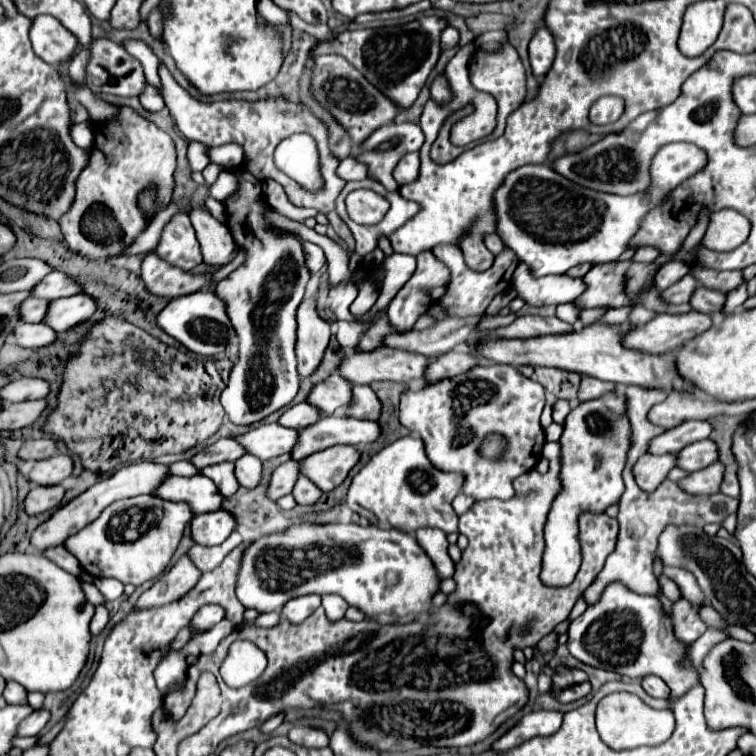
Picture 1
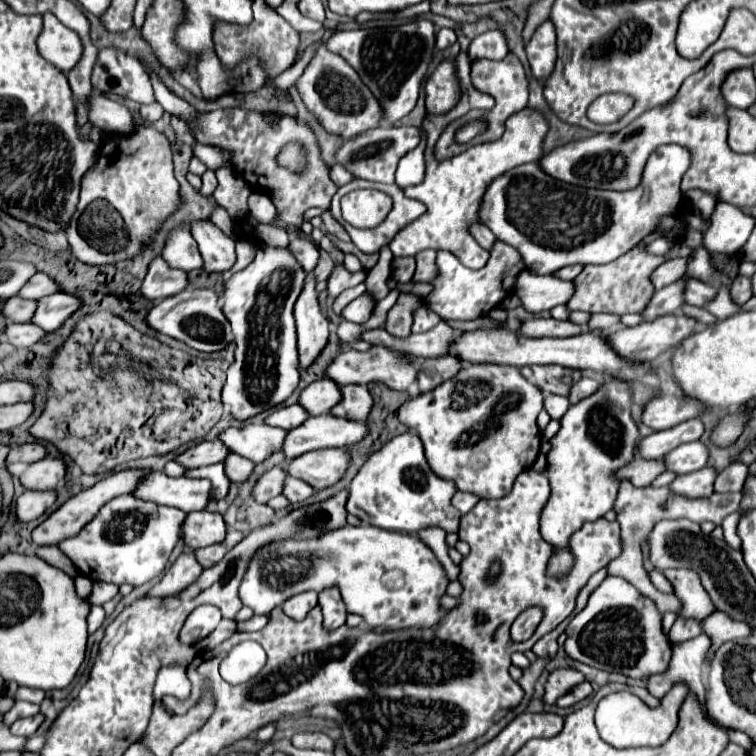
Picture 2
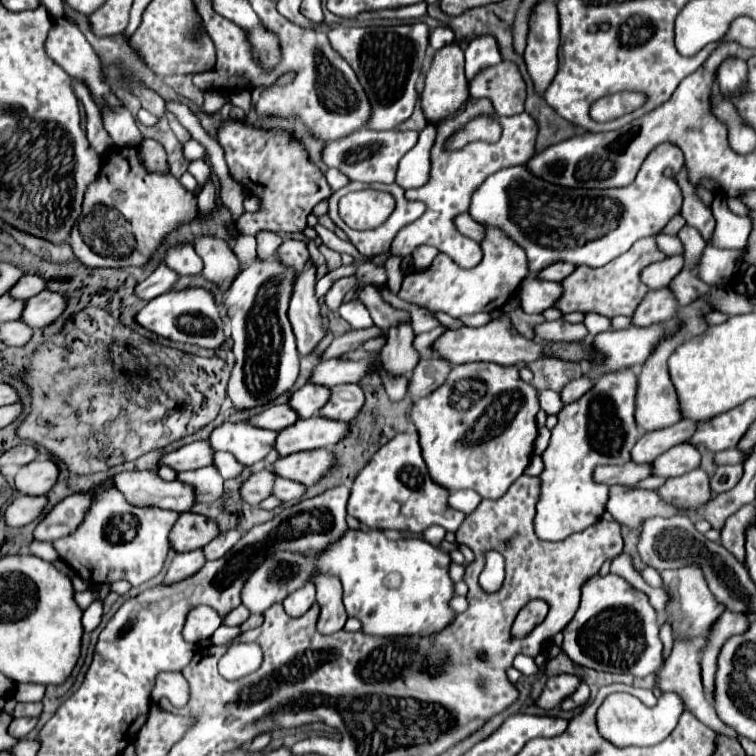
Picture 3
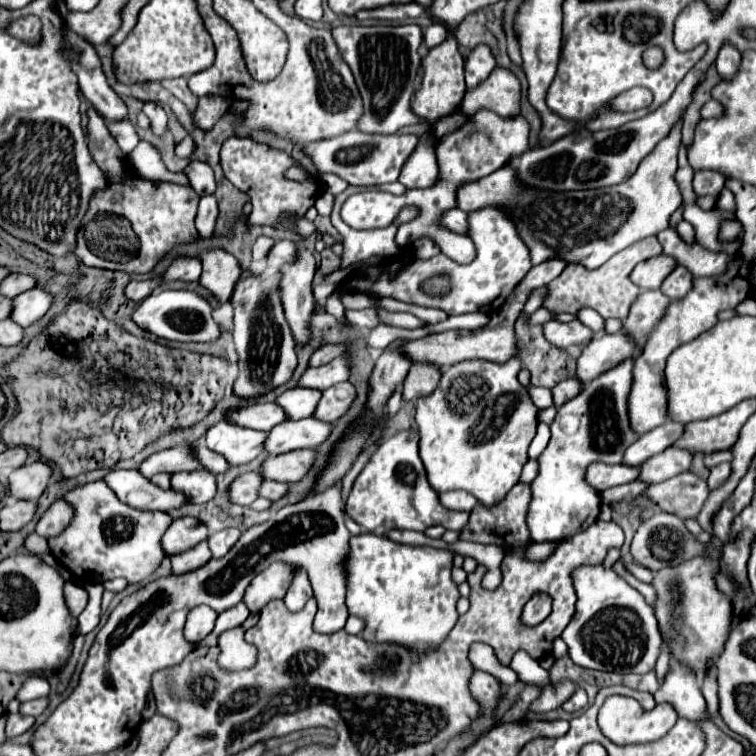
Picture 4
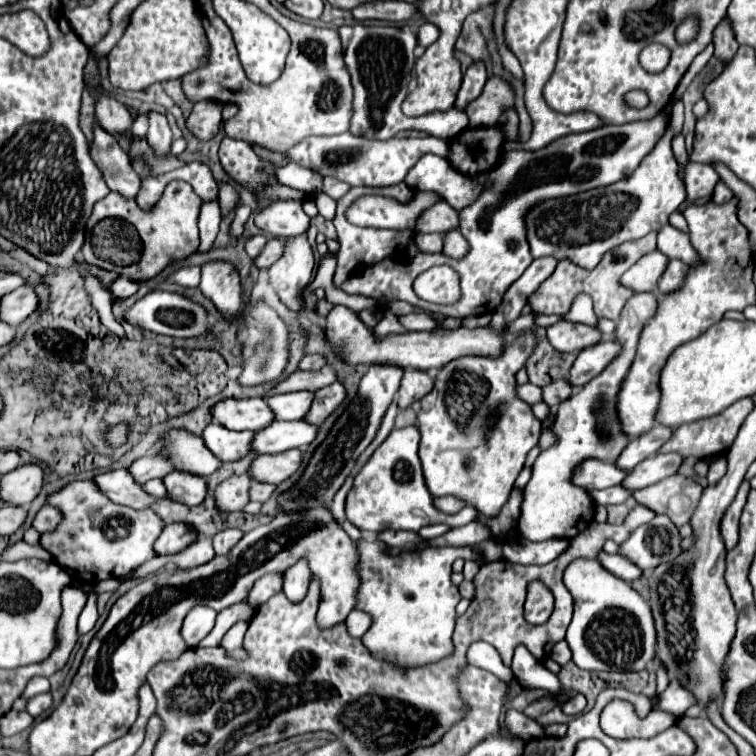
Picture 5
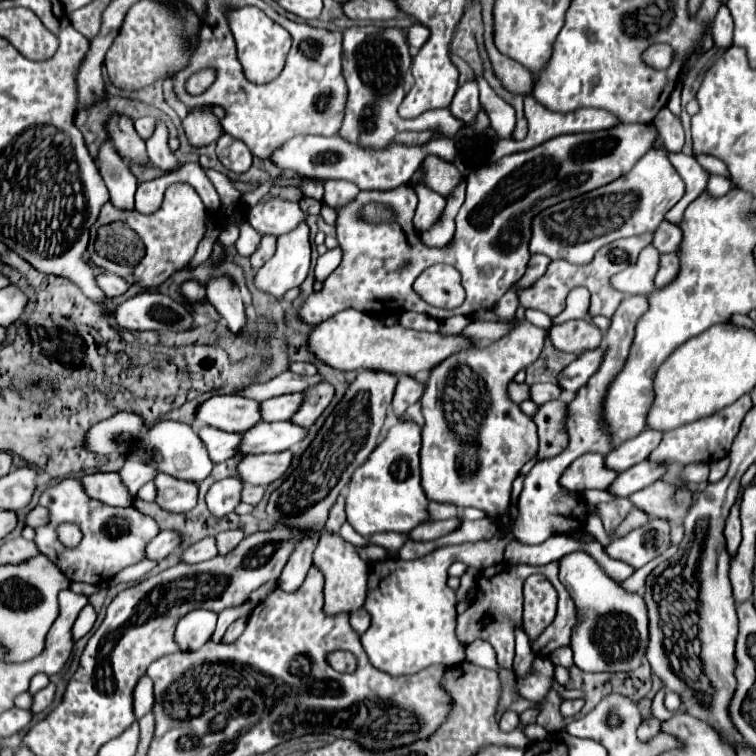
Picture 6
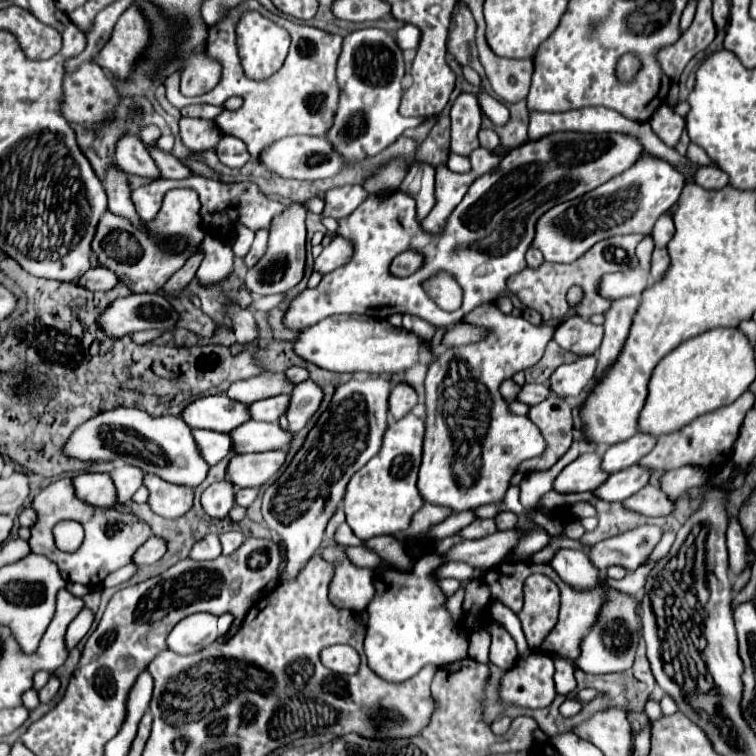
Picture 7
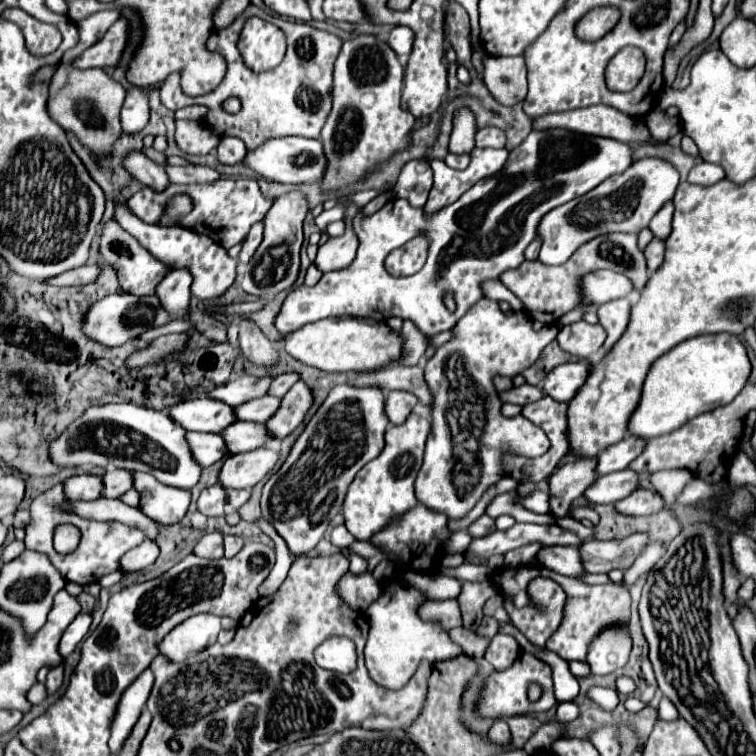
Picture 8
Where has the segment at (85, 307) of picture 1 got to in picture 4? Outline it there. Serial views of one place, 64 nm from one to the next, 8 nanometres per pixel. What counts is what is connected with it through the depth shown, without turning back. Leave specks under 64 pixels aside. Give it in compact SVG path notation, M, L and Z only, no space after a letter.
M32 288L16 296L12 302L14 302L12 320L18 322L22 328L28 328L48 314L50 306L54 304L54 296L44 292L42 288Z

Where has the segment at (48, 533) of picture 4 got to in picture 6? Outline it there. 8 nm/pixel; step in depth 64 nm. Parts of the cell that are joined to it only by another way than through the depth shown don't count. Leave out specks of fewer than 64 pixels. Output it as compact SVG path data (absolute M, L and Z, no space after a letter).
M36 506L36 508L28 514L26 524L28 524L28 526L32 526L32 528L46 526L46 524L50 524L50 512L48 512L46 508L42 508L42 506Z

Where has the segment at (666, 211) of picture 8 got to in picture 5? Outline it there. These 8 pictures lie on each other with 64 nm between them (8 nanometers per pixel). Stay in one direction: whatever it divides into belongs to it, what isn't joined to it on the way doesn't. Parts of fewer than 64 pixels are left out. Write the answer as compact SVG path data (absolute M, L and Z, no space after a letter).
M664 226L658 232L658 250L662 254L666 254L668 258L676 258L680 262L684 262L686 266L700 266L702 258L700 254L694 250L694 246L690 244L688 234L676 230L674 226Z

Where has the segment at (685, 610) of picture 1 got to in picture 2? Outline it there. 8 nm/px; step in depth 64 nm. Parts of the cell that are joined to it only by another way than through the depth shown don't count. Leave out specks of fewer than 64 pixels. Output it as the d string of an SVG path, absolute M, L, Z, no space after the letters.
M634 486L634 490L620 490L618 492L618 498L614 502L614 510L618 514L616 520L622 524L622 554L616 556L614 560L610 560L610 564L606 566L608 576L622 576L624 580L628 580L640 594L652 598L662 614L666 610L672 610L676 614L676 622L674 622L674 626L670 628L670 634L668 634L672 644L678 644L678 642L684 642L688 638L698 636L702 632L702 622L698 622L694 618L682 618L682 602L676 596L662 594L652 584L650 574L644 568L644 548L648 546L652 528L660 520L676 520L676 518L688 518L688 520L698 522L698 524L704 522L704 520L710 520L710 522L714 522L718 526L728 514L738 510L740 498L742 498L740 492L734 492L734 494L718 494L718 492L714 492L710 498L686 498L686 496L674 494L668 486L646 488L646 490Z

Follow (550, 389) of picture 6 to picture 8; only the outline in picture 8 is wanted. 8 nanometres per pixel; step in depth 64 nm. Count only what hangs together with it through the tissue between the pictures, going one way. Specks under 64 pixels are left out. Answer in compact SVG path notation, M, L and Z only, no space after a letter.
M524 384L524 386L518 386L518 388L514 386L506 394L500 394L502 402L512 402L512 404L520 404L520 406L536 402L542 396L544 396L544 392L538 386L530 386L530 384Z

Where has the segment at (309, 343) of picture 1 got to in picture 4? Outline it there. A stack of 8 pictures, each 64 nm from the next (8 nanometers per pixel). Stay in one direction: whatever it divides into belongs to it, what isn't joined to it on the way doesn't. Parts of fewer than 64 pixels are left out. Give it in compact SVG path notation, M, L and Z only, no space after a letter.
M298 244L298 250L302 250L302 254L298 254L298 262L282 268L282 304L296 344L306 346L312 338L310 320L316 306L312 294L316 260L302 244Z

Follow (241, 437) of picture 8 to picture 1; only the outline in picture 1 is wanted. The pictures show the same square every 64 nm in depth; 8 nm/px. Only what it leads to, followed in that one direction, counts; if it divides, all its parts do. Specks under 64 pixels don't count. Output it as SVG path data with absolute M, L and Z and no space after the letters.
M324 416L314 426L300 430L298 446L294 446L290 456L294 460L302 460L314 452L326 450L336 444L352 444L352 446L372 444L380 438L380 434L382 434L380 422Z

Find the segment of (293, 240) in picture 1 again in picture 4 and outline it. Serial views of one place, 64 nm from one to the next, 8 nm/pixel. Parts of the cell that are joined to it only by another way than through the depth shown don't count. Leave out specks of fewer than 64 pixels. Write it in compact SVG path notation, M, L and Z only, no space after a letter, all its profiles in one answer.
M244 272L230 298L234 308L234 344L238 352L238 378L234 382L236 398L258 398L292 380L298 366L296 342L284 318L280 284L262 280L258 274Z

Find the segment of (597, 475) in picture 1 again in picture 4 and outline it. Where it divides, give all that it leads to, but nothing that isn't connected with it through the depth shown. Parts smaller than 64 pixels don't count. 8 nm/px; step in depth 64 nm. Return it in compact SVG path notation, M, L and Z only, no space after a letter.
M632 360L618 364L604 372L596 380L584 386L578 398L572 398L558 408L556 420L550 426L552 438L548 448L540 454L540 472L532 482L532 502L528 526L536 542L544 540L566 540L586 526L594 524L602 494L586 482L586 468L592 462L620 464L624 452L636 442L638 434L630 428L628 418L628 396L632 390Z

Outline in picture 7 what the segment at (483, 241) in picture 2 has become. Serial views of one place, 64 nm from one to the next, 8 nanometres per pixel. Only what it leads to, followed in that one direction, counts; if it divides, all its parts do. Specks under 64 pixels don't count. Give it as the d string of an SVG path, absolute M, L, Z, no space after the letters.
M414 162L410 168L410 174L404 178L400 190L406 190L412 198L416 198L416 210L418 210L418 222L422 222L434 208L436 196L434 196L434 168L422 162Z

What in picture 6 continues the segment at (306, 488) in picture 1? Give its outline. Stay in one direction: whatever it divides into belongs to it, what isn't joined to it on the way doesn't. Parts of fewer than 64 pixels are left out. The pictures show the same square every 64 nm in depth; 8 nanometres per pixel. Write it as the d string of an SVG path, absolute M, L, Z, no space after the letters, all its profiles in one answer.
M246 484L244 490L242 490L242 502L248 502L248 504L258 504L266 494L266 488L264 486L252 486L252 484Z

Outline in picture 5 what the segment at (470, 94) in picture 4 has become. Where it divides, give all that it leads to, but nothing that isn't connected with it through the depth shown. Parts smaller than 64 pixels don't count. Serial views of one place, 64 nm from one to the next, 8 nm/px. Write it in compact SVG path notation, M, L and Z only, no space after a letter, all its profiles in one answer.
M502 76L488 78L482 94L466 106L466 114L470 118L470 126L492 126L500 122L500 116L506 110L514 108L514 90L510 82Z

